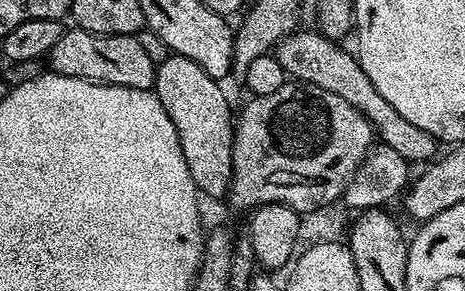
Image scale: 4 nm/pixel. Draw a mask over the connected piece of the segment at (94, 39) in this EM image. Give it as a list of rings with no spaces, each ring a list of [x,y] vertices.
[[[70,27],[48,54],[49,72],[79,77],[85,81],[99,81],[101,85],[136,87],[153,90],[156,67],[148,59],[144,47],[140,47],[137,36],[96,35],[77,27]]]

